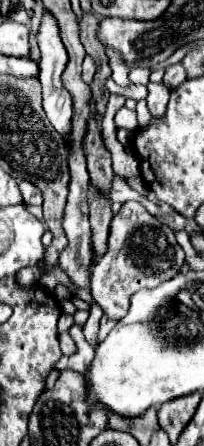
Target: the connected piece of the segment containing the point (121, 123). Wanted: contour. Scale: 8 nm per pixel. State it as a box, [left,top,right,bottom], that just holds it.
[116,108,138,130]

